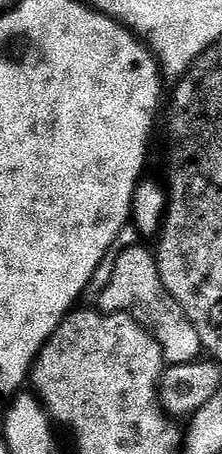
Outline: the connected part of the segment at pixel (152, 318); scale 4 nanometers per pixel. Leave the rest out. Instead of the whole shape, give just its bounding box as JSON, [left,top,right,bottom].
[98,246,202,364]

